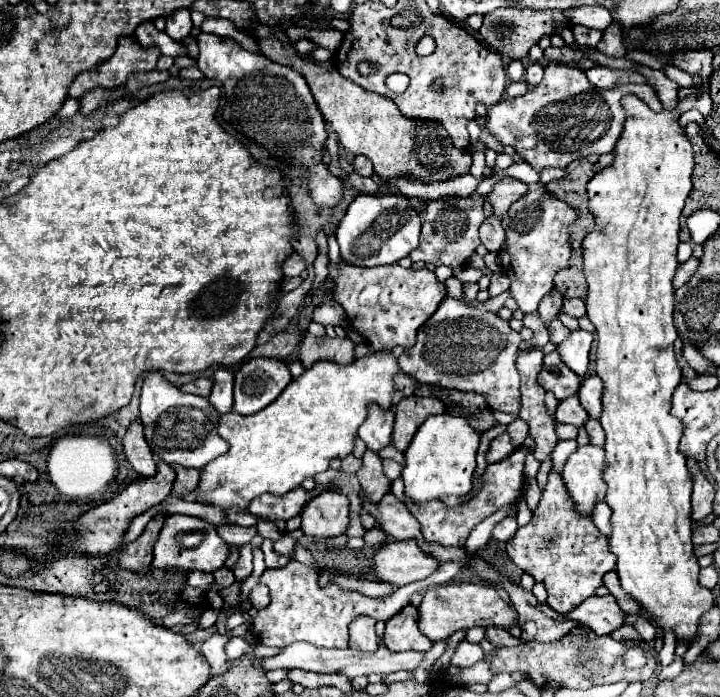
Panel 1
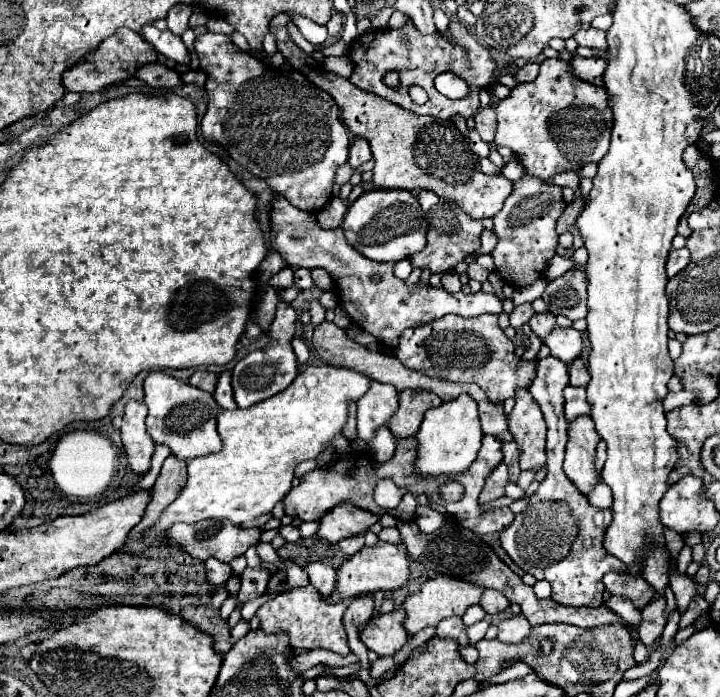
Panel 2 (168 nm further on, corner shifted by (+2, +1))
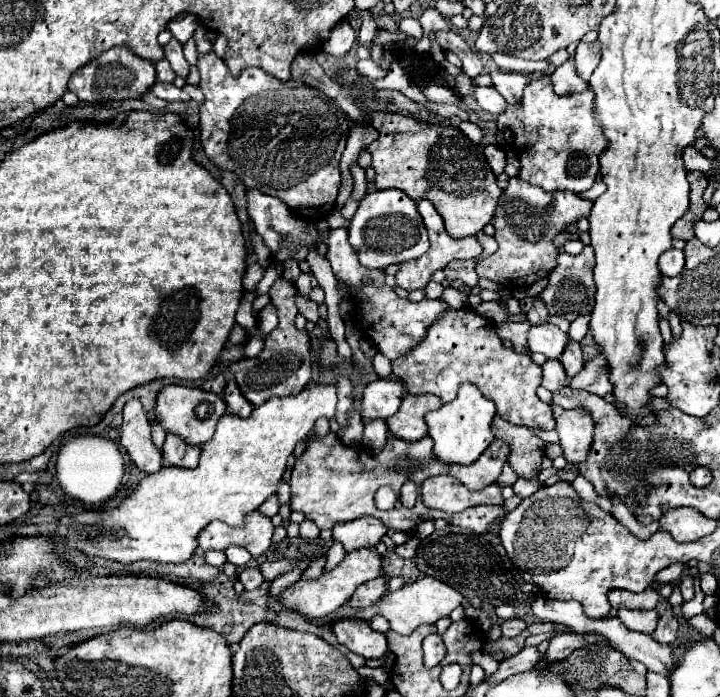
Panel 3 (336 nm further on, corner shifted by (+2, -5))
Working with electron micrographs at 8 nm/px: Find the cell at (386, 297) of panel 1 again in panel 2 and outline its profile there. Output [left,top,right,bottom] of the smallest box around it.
[271,198,503,348]

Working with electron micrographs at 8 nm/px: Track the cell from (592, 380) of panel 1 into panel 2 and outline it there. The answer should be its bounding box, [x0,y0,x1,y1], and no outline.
[569,358,589,388]

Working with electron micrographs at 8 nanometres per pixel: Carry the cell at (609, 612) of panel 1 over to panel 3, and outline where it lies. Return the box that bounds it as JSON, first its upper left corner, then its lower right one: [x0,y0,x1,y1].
[617,608,659,634]

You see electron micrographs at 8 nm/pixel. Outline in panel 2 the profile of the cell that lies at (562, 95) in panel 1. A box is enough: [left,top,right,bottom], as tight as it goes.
[495,58,613,180]

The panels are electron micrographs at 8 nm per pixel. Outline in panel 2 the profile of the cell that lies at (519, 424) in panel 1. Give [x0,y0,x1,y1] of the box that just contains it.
[503,440,521,466]

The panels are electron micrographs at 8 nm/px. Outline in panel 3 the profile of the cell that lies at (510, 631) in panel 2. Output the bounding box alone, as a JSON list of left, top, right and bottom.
[501,618,527,636]

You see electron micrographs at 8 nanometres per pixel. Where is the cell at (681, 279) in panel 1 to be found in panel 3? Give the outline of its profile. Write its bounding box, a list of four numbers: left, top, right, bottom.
[659,250,685,276]

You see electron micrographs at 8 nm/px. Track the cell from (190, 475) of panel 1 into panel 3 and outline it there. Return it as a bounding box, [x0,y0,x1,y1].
[163,432,199,468]

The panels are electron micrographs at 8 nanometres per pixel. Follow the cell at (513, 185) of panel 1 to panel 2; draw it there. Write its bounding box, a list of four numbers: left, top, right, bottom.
[269,14,513,218]

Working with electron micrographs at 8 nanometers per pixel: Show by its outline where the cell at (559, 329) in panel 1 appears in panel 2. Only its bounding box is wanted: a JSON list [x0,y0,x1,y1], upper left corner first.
[529,314,555,342]

